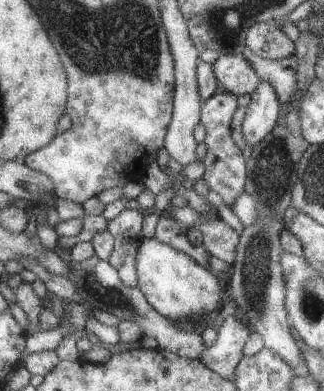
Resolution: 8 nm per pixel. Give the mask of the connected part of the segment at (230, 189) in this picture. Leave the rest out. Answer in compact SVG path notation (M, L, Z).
M225 90L222 93L213 94L200 105L200 123L206 131L204 137L206 154L201 160L204 165L202 178L208 185L208 189L215 191L229 208L233 200L244 191L246 180L246 165L243 162L241 150L231 140L231 127L229 126L237 107L237 96Z

